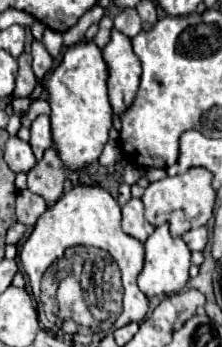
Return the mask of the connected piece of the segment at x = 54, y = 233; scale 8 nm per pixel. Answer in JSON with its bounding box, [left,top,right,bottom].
[20,185,148,327]

